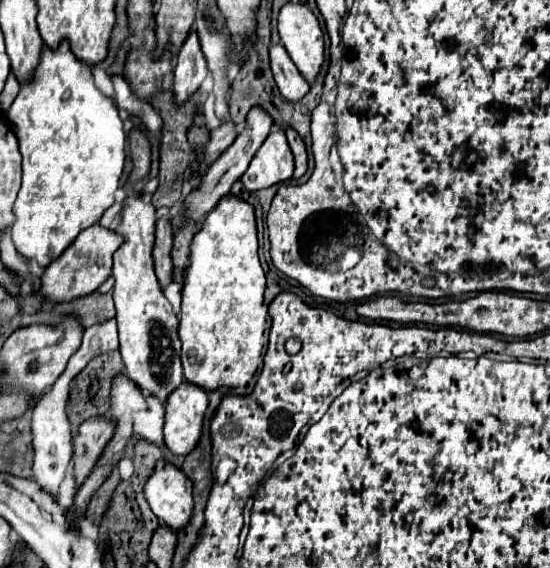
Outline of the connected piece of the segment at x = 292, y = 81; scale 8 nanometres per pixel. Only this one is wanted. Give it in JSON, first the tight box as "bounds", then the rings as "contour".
{"bounds":[270,44,308,102],"contour":[[[274,44],[270,48],[270,66],[282,98],[300,102],[308,94],[308,82],[300,76],[300,72],[296,72],[296,66],[292,64],[292,60],[288,60],[288,52],[284,52],[282,44]]]}

